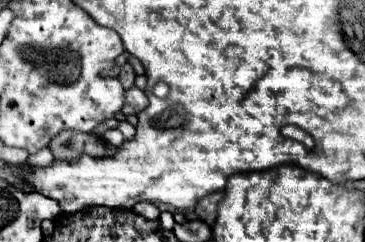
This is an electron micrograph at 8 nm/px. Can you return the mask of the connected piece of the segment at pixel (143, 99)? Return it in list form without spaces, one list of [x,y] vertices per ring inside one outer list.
[[[131,88],[125,92],[125,106],[123,106],[123,112],[125,114],[139,114],[141,110],[147,108],[147,96],[143,90],[139,88]]]

